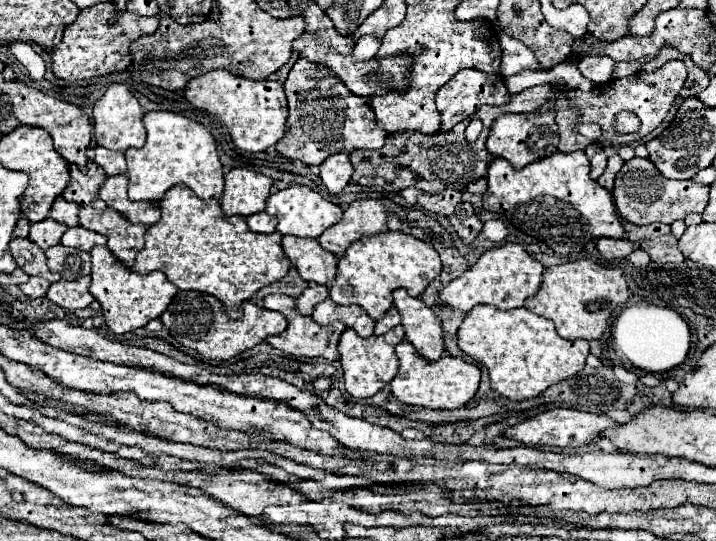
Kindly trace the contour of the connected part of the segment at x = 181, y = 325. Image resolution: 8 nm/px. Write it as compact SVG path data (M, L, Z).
M180 291L172 299L172 303L162 313L160 319L170 329L170 335L182 347L194 349L202 357L214 359L214 361L226 361L226 359L246 351L246 349L252 349L254 345L262 343L266 337L280 335L288 327L288 321L282 313L268 311L264 307L258 307L258 305L250 303L250 301L244 303L242 319L230 321L222 311L222 303L216 297L204 295L200 291Z

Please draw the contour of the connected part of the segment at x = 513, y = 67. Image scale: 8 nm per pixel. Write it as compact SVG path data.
M504 31L498 33L500 43L502 43L502 65L500 65L500 73L506 75L514 75L520 73L522 69L532 69L532 71L542 71L542 67L538 65L536 55L518 39L508 37Z

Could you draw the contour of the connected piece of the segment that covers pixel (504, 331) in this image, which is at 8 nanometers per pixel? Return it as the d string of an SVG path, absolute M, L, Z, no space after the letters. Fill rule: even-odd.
M476 305L466 315L458 329L458 347L488 367L492 389L510 401L538 397L550 385L574 377L584 369L586 357L590 353L588 341L562 339L550 319L538 317L526 307L500 311L492 305Z

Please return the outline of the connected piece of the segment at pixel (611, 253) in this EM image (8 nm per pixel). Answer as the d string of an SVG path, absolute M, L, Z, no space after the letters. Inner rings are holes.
M604 237L604 239L596 241L596 247L604 259L614 261L614 259L628 257L634 249L638 249L638 243L632 243L628 239L606 239Z

